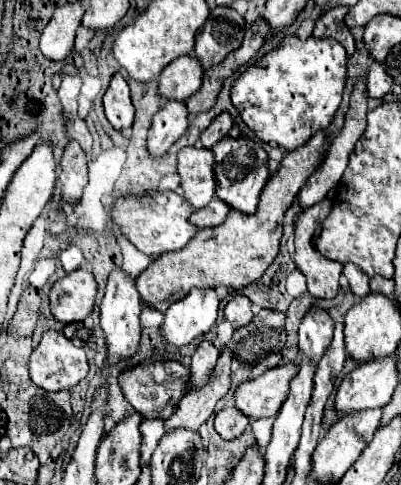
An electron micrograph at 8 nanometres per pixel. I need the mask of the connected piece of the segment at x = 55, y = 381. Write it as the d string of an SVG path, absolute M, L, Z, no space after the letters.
M53 329L43 333L43 339L41 339L39 347L31 353L31 361L29 361L31 381L45 391L73 389L81 379L85 379L87 371L89 371L89 365L87 365L87 355L85 355L83 347L79 347L77 343L67 339L61 331L53 331Z

